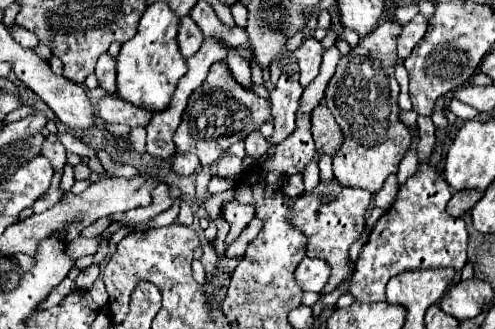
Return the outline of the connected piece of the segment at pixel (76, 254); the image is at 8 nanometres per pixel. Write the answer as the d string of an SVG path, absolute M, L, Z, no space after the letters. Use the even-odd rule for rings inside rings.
M106 234L104 236L98 236L98 238L84 238L84 236L78 236L76 240L70 242L68 246L68 254L78 260L82 256L90 256L90 254L96 254L98 246L104 242L104 240L110 240Z

